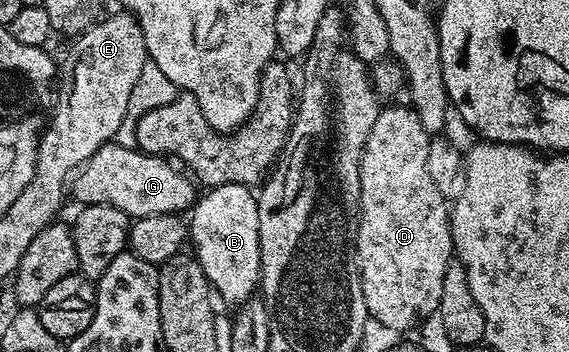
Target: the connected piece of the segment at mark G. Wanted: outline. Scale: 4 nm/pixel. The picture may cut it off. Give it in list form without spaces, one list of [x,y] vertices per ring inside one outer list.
[[[109,142],[93,154],[83,171],[71,181],[70,192],[76,195],[77,205],[109,204],[130,218],[137,218],[187,213],[198,199],[195,187],[193,177],[177,167],[169,157],[152,156],[137,147],[127,148]]]

